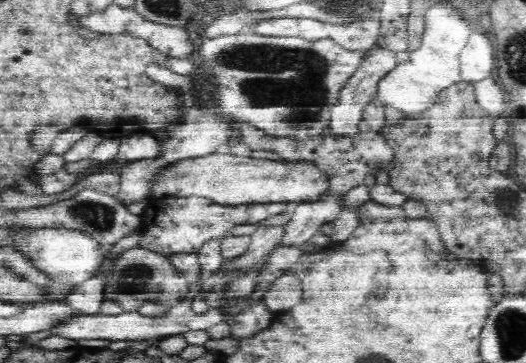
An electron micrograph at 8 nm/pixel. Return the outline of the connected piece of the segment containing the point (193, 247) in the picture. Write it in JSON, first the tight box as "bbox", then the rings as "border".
{"bbox":[138,195,286,257],"border":[[[191,195],[152,196],[145,201],[145,208],[140,214],[142,229],[139,232],[138,246],[167,257],[173,254],[197,253],[209,239],[219,238],[227,234],[236,224],[258,224],[271,214],[281,214],[286,210],[286,202],[253,203],[239,206],[229,206],[213,201],[212,198]]]}

